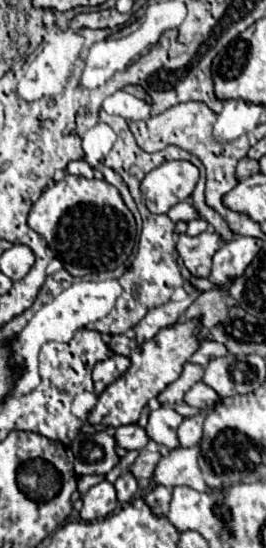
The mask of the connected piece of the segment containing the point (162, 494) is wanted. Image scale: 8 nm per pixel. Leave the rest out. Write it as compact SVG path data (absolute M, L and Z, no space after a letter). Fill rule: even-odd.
M157 485L153 487L147 495L145 495L145 501L149 503L149 507L153 509L153 513L157 515L165 515L169 511L169 501L171 501L171 491L163 485Z

